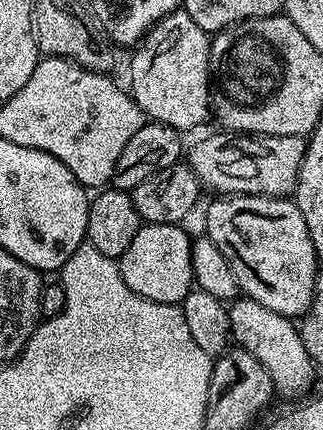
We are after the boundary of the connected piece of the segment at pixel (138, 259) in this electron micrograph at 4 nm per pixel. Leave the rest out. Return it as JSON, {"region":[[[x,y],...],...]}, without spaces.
{"region":[[[147,223],[139,227],[136,237],[132,237],[132,245],[118,260],[118,268],[124,277],[124,285],[132,289],[132,293],[140,293],[148,301],[157,303],[181,304],[188,297],[194,287],[194,274],[192,273],[192,235],[185,231],[185,226],[176,223]]]}

